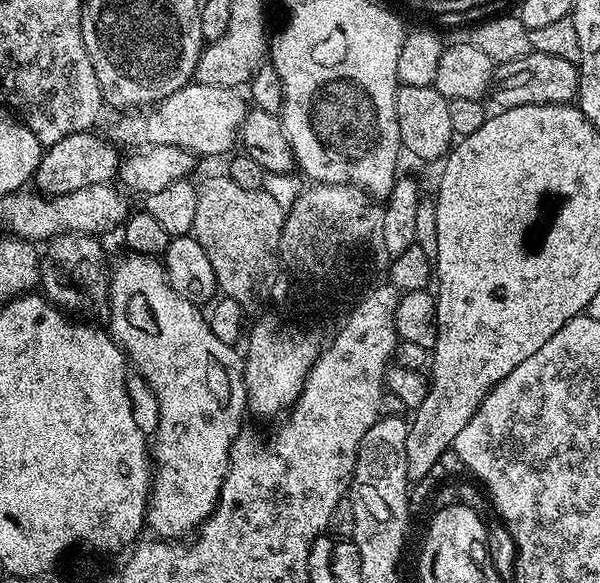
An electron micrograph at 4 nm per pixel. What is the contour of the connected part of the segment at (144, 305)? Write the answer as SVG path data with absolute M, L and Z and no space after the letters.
M128 255L125 261L117 263L116 270L111 270L110 280L108 282L108 291L106 294L107 309L108 322L106 322L106 328L108 332L111 333L112 338L124 350L129 362L135 368L137 365L140 368L141 375L148 380L148 385L152 388L153 395L156 396L156 409L160 412L160 418L156 421L156 442L153 440L150 445L150 453L154 458L154 480L148 502L146 525L149 530L153 529L156 532L153 534L157 538L180 539L199 529L200 524L216 510L216 500L220 497L222 483L226 479L230 449L234 443L234 439L239 435L242 426L245 424L244 417L246 418L248 392L246 391L246 383L244 382L244 362L241 354L238 352L237 346L229 345L224 337L214 335L214 331L210 331L207 316L203 312L200 314L201 306L197 302L178 296L174 291L174 287L170 287L164 266L157 258Z

